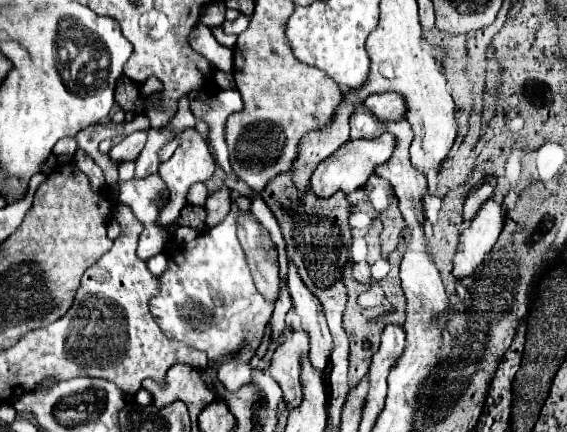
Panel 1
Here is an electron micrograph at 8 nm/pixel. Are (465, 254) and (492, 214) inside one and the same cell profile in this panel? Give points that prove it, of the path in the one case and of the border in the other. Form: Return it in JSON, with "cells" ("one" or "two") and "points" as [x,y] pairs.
{"cells":"one","points":[[485,238]]}

